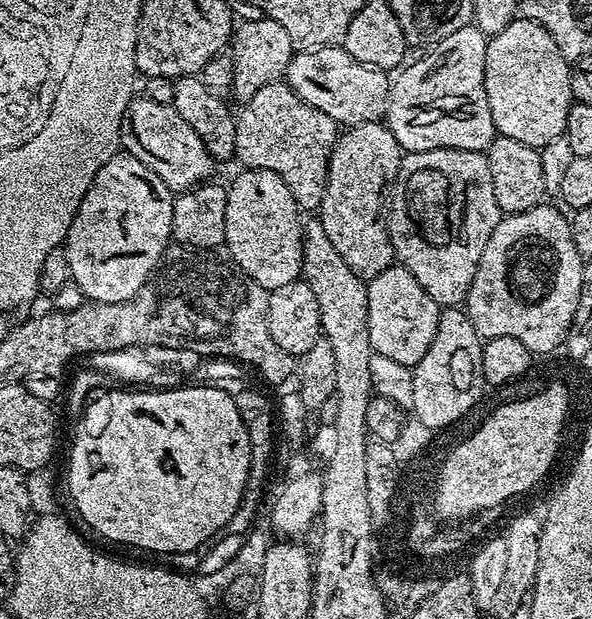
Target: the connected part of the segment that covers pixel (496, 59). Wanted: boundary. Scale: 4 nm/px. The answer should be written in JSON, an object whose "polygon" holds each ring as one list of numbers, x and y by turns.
{"polygon":[[512,21,499,35,488,38,485,60,485,90,491,119,498,134,519,139,532,149,541,149,551,139,565,136,567,111,573,106,570,62,559,51,555,39,533,21]]}

